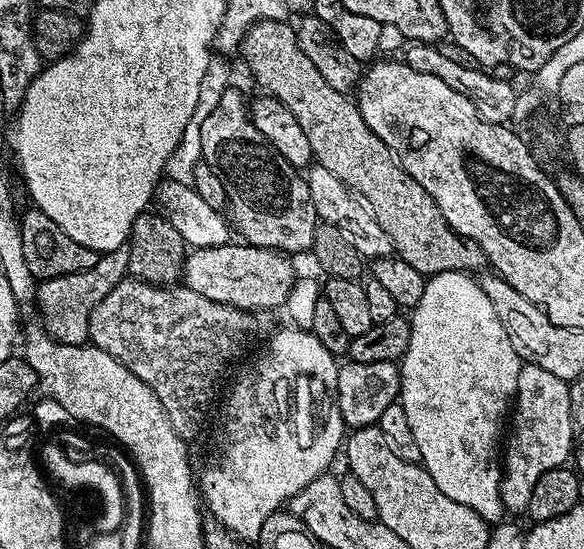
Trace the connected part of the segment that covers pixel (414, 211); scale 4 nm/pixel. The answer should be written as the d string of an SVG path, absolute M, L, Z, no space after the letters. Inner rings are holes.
M271 19L257 21L244 35L242 52L248 55L248 68L252 71L253 78L264 87L261 89L267 95L278 98L278 102L282 102L282 106L286 106L286 110L290 110L290 114L298 118L302 134L306 134L310 141L315 163L326 166L326 170L334 170L334 174L338 174L338 178L342 178L342 182L355 190L359 199L368 205L378 226L386 230L395 255L410 262L410 266L414 266L414 270L418 270L426 278L437 276L439 272L476 274L481 271L480 267L485 267L484 251L473 240L465 240L448 225L434 198L430 198L430 194L426 194L426 190L422 190L422 186L418 186L418 182L414 182L414 178L406 174L406 170L394 159L391 150L368 129L355 103L347 95L334 90L318 74L313 63L299 48L296 29L291 23Z

